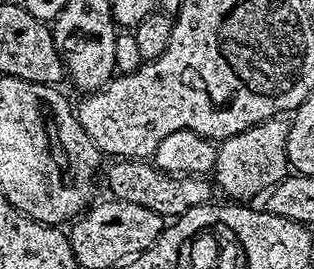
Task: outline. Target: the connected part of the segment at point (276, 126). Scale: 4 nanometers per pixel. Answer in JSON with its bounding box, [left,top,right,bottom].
[212,118,290,202]

